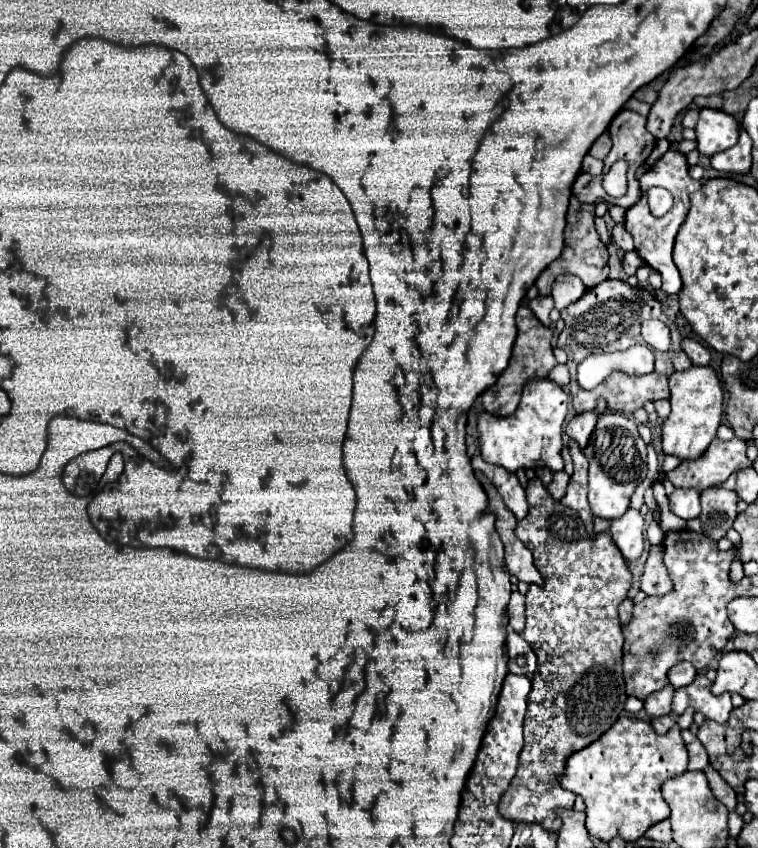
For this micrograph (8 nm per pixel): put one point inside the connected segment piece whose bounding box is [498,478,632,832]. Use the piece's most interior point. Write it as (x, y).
(577, 693)

